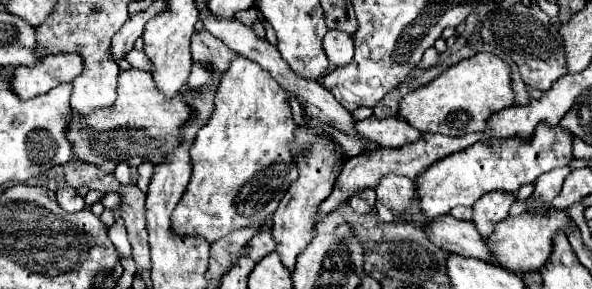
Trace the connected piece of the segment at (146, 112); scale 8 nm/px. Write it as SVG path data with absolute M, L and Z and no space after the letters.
M119 71L117 101L113 103L113 109L97 109L97 113L89 113L89 117L77 117L77 113L71 111L69 141L73 145L73 157L97 165L97 169L105 173L115 173L119 163L161 163L167 153L179 145L179 129L187 117L191 117L191 107L185 101L187 93L189 91L181 91L175 99L165 99L147 71Z

